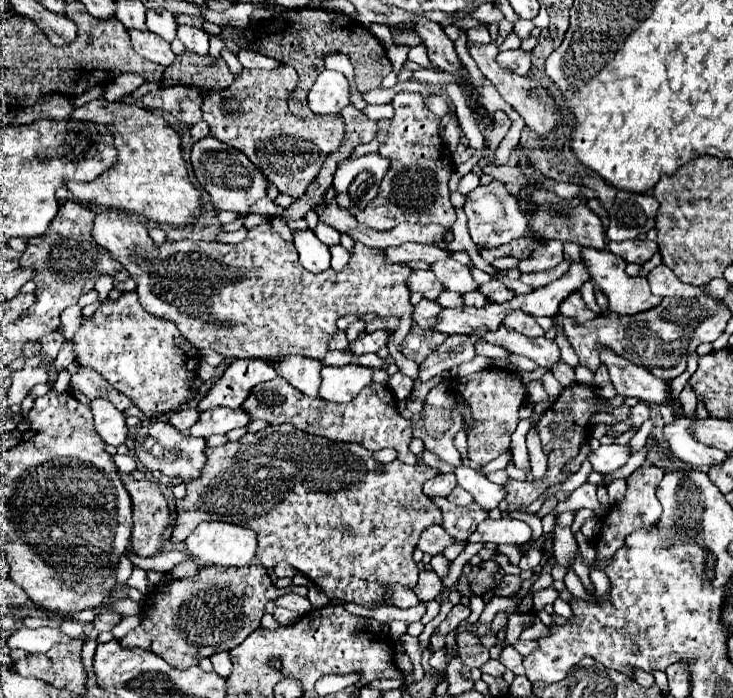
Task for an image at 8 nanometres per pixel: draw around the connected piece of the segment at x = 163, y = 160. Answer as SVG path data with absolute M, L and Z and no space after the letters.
M126 99L88 101L80 109L76 109L70 119L106 125L114 133L114 145L118 147L118 165L94 179L94 183L66 181L68 191L80 203L118 211L122 209L126 213L136 213L160 225L166 223L174 229L188 227L200 221L200 217L204 215L202 193L188 177L180 135L164 119Z

